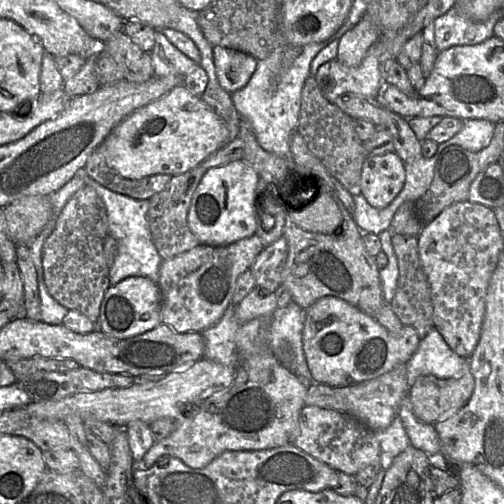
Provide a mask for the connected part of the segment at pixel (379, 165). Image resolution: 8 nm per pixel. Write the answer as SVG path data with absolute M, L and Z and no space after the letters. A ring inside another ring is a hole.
M395 152L367 156L362 165L361 194L374 208L387 207L405 183L405 163Z

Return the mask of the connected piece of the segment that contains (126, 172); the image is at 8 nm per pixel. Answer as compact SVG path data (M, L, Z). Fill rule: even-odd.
M182 84L128 115L101 143L101 152L121 176L141 179L160 173L183 174L229 142L225 122Z

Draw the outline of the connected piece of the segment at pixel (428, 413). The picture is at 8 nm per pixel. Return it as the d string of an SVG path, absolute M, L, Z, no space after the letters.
M466 359L466 372L460 378L419 376L409 389L409 402L414 415L420 421L435 424L463 408L471 398L474 388L475 380L469 359Z

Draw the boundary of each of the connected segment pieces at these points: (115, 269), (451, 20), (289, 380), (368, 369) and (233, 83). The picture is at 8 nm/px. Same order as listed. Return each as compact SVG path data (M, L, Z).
M89 176L86 177L85 182L86 185L94 188L103 200L108 215L108 233L116 239L118 245L117 254L109 269L110 284L115 285L132 276L147 277L158 283L163 259L155 247L147 220L149 199L134 199L114 192Z
M454 7L450 8L433 21L437 51L482 43L494 36L494 25L500 18L503 18L502 11L496 10L487 20L476 22L459 13Z
M258 287L237 305L234 315L239 326L253 319L262 321L258 336L254 340L255 351L241 353L238 351L238 366L232 385L217 395L213 395L197 405L190 407L182 419L177 420L177 428L165 439L155 441L139 463L145 468L152 467L165 455L180 459L190 468L199 469L208 465L213 459L225 451L255 451L284 446L293 442L299 433L299 418L305 406L305 397L309 384L290 369L280 364L268 345L268 320L278 308L275 292L262 290Z
M326 296L306 309L302 342L314 381L331 387L347 387L375 379L406 364L416 352L421 338L414 327L406 325L399 334L392 334L356 306Z
M221 46L213 47L213 58L218 82L230 94L247 85L258 62L249 54Z

